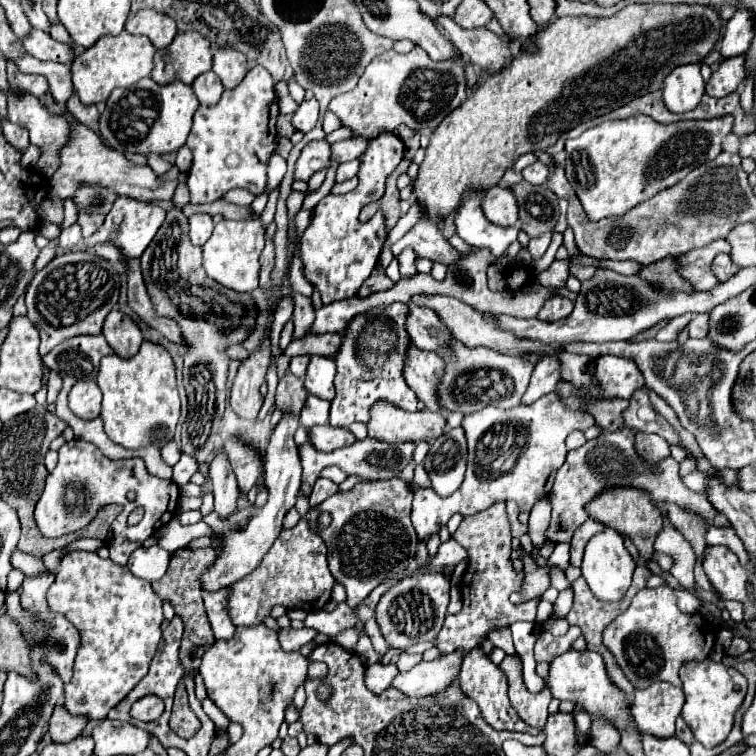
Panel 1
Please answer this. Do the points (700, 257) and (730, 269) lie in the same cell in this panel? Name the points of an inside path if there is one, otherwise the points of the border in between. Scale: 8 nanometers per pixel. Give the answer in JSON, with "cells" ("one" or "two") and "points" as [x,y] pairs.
{"cells":"two","points":[[720,283],[720,281],[718,281],[717,277],[714,275],[714,272],[712,270],[712,263],[717,254],[729,254]]}

